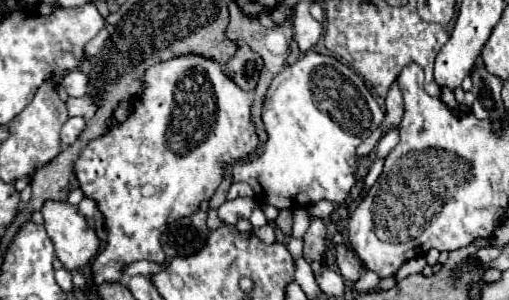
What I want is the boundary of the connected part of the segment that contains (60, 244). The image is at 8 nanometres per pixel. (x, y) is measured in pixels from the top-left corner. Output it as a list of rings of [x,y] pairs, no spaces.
[[[46,202],[44,210],[42,210],[42,216],[44,216],[46,232],[48,232],[48,236],[54,242],[56,256],[64,264],[64,268],[68,272],[84,270],[98,256],[98,252],[100,252],[100,240],[98,240],[94,228],[90,228],[86,224],[86,218],[78,214],[76,206],[70,206],[68,202]]]

